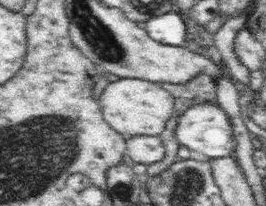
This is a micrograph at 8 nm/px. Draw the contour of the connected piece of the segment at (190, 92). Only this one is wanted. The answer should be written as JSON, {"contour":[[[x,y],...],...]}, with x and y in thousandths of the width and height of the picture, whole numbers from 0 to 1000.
{"contour":[[[744,359],[711,403],[613,417],[613,432],[628,427],[628,447],[658,476],[658,534],[647,573],[669,583],[718,515],[763,505],[763,495],[797,495],[823,515],[808,388],[812,379],[778,369],[778,359]]]}

